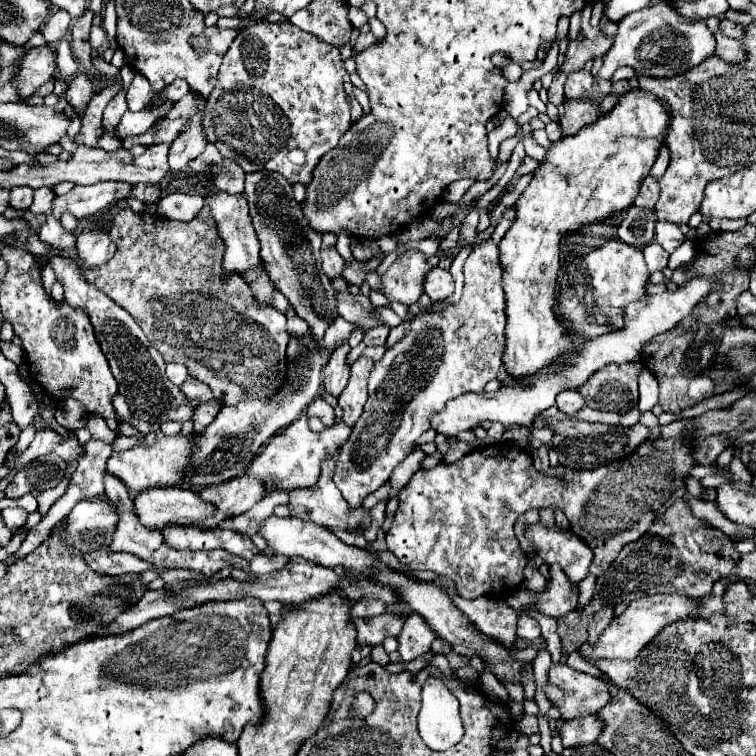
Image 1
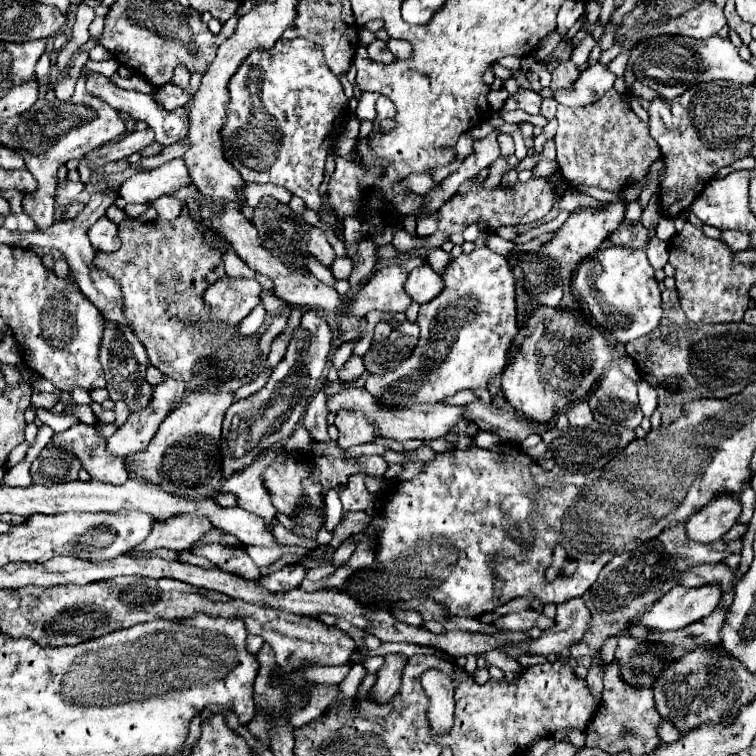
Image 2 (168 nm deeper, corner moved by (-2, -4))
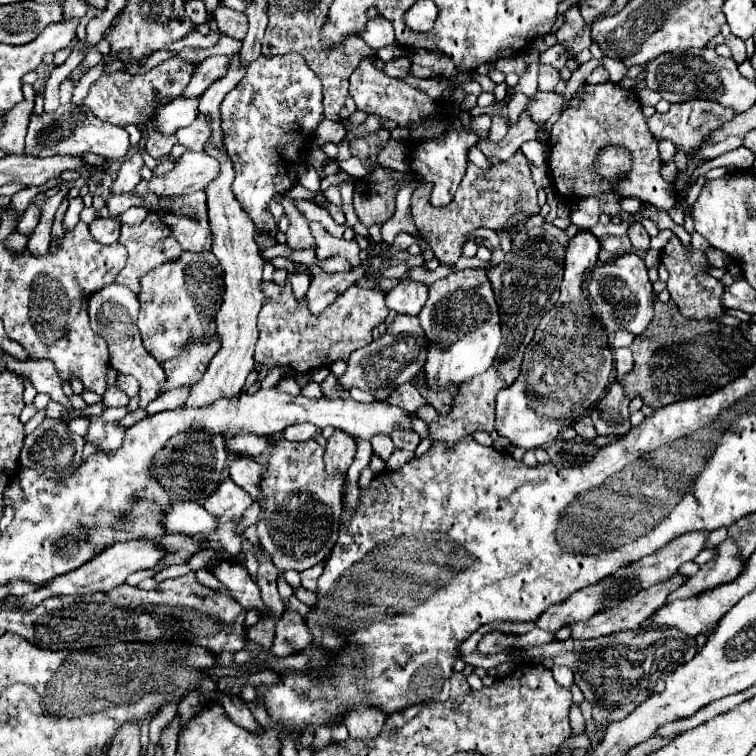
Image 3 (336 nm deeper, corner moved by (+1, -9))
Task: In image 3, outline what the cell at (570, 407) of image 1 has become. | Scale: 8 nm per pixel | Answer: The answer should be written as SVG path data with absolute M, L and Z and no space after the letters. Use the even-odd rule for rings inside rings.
M585 415L585 417L581 417L579 421L575 421L575 431L583 437L583 439L595 439L597 437L597 433L595 433L595 427L593 427L593 423L591 423L591 419Z

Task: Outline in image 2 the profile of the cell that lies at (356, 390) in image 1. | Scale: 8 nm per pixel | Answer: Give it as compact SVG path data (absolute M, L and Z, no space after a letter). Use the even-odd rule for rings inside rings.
M344 412L344 416L336 416L336 428L338 428L338 446L340 448L350 448L356 444L366 444L374 442L374 432L372 426L358 414L358 412Z

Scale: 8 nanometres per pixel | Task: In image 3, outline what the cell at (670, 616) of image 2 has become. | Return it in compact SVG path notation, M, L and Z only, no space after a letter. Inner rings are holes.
M727 539L719 545L719 553L717 553L717 559L705 563L701 567L699 573L695 573L693 577L689 577L685 581L685 585L677 591L673 591L669 595L671 601L675 599L691 599L691 597L697 597L709 589L715 589L719 585L725 585L725 583L731 583L739 577L739 573L743 571L743 561L739 557L739 549L737 545Z

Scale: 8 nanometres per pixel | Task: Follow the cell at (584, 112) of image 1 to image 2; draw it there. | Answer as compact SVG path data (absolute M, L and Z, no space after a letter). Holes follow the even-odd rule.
M610 88L600 100L584 108L558 106L558 130L554 136L558 152L558 170L564 182L572 186L598 186L620 192L642 180L650 166L660 160L660 148L648 132L648 126L632 112L630 104Z

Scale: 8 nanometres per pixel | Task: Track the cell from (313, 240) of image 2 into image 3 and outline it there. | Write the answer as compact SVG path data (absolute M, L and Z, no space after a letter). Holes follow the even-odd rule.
M285 199L283 207L285 207L285 215L291 221L289 231L287 231L287 245L297 251L299 249L315 249L315 237L311 235L307 219L293 207L291 199Z

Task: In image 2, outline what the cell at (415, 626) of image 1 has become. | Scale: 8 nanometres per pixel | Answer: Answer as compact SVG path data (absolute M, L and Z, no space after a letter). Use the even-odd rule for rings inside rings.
M388 654L384 656L384 664L376 670L376 682L370 688L368 698L376 704L388 704L400 690L402 668L406 664L406 656L402 654Z

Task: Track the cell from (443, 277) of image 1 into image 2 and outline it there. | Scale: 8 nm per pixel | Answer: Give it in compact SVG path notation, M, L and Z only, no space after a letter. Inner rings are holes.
M422 264L420 268L414 268L408 274L408 280L404 284L406 294L418 302L418 304L426 304L428 300L432 300L432 296L440 294L440 288L444 284L440 284L440 276L438 272L434 272L430 268L430 264Z

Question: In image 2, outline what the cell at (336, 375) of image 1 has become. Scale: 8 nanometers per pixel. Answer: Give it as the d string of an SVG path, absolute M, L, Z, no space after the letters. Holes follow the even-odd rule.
M320 390L314 400L308 404L302 426L308 430L308 434L312 436L312 440L328 440L328 432L326 432L326 416L328 410L324 408L324 400L328 396Z

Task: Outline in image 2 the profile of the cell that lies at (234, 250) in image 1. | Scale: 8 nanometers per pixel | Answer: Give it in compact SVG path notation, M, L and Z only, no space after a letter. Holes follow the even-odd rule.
M222 278L204 292L204 304L212 308L212 320L230 326L240 324L254 306L260 304L260 284L256 280Z

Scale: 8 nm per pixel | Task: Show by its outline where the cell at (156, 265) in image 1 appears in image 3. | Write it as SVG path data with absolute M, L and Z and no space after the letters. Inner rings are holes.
M149 213L147 219L141 225L121 225L119 243L125 245L125 249L129 251L129 257L127 257L127 265L117 275L115 283L129 287L135 295L139 293L139 287L141 287L139 281L141 281L141 275L143 273L149 273L149 269L155 269L157 265L163 265L165 261L175 261L183 253L181 251L181 245L169 233L169 227L161 221L161 217L157 213Z

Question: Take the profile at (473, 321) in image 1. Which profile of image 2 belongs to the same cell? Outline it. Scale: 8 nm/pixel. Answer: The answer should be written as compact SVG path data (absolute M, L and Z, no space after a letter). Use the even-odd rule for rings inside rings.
M482 246L470 254L460 254L456 260L446 264L440 272L444 280L442 292L420 306L418 326L420 326L420 340L412 356L396 368L396 372L386 372L384 376L368 376L364 388L372 392L372 396L384 400L392 406L426 402L436 404L448 396L454 396L458 390L466 388L486 388L488 380L504 370L506 356L510 350L512 340L516 338L516 302L514 302L514 288L512 288L512 270L504 256L494 254L490 248Z

